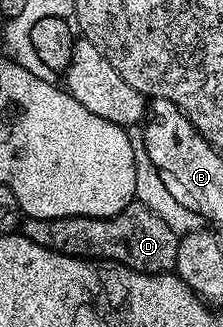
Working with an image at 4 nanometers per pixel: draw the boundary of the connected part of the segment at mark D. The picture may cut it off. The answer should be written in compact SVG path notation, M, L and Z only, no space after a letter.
M132 202L115 216L66 216L65 218L26 217L21 234L45 250L65 256L82 256L84 260L112 260L138 272L170 272L175 267L180 237L153 210L144 204Z

